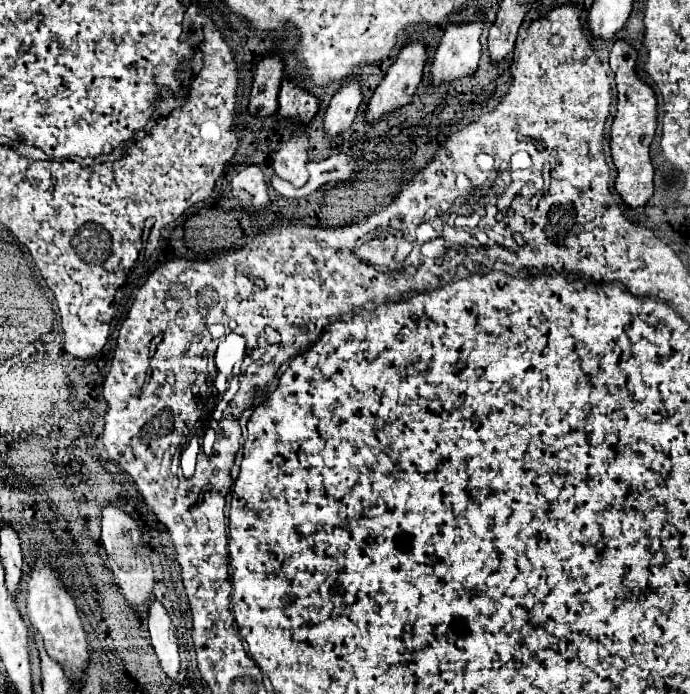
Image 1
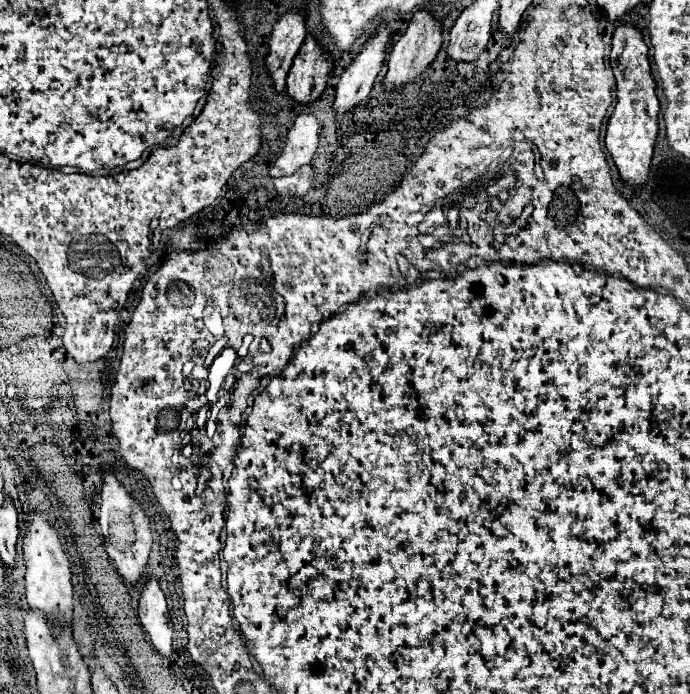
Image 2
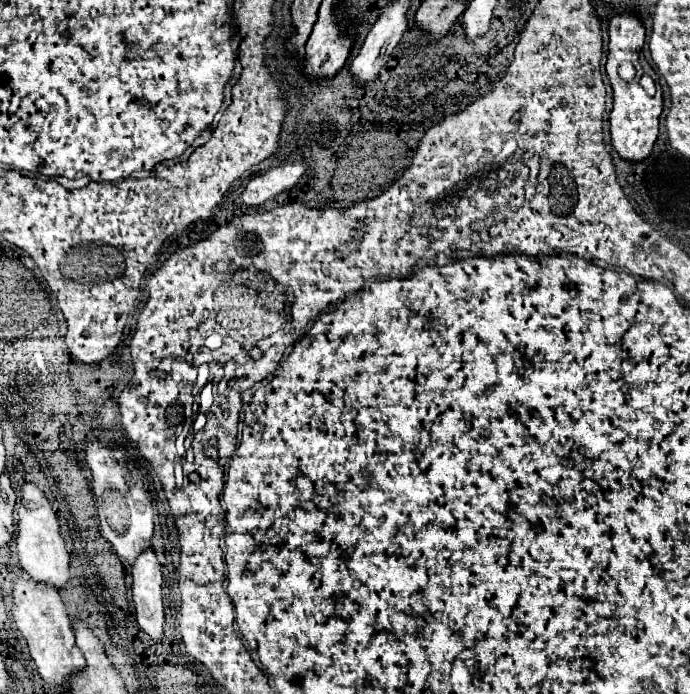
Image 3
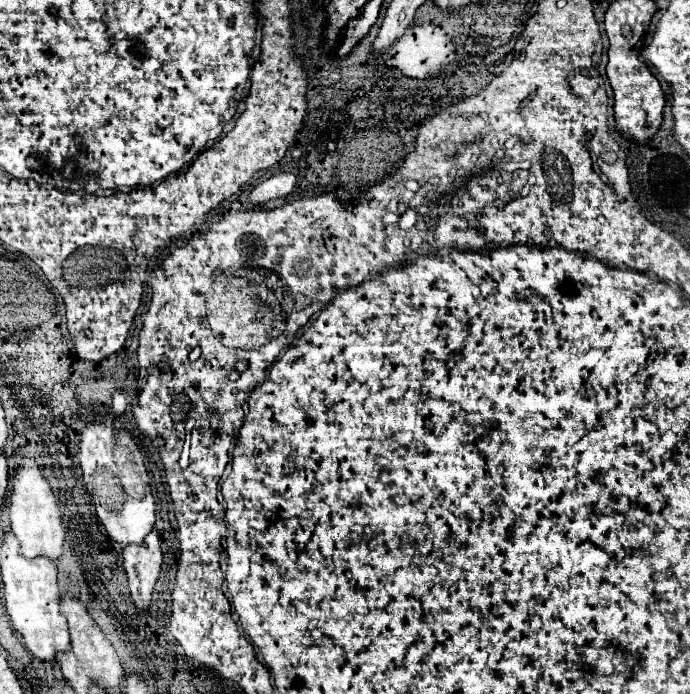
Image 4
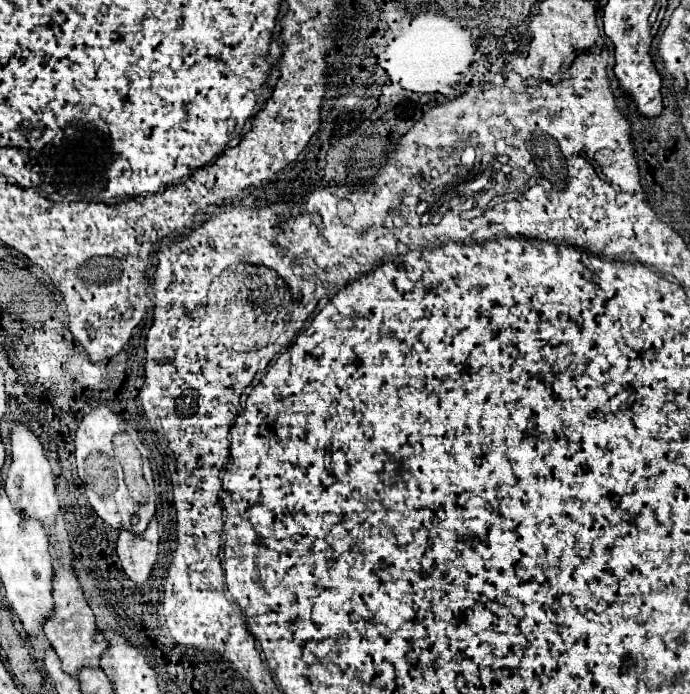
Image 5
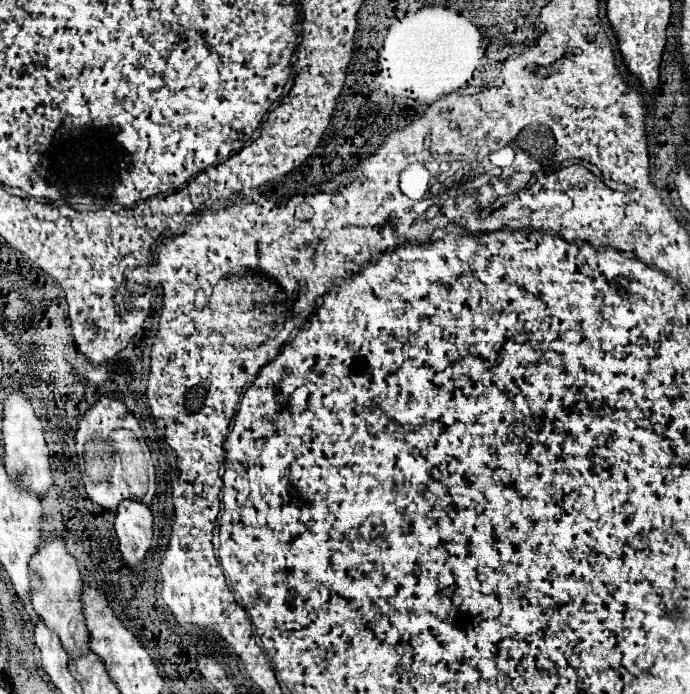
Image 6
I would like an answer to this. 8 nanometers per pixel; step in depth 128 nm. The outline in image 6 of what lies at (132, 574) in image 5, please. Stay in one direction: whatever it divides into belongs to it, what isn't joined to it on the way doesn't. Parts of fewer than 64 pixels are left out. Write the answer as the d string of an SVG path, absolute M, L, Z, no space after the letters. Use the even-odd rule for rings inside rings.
M122 500L116 514L120 552L126 564L140 564L152 542L152 512L138 500Z

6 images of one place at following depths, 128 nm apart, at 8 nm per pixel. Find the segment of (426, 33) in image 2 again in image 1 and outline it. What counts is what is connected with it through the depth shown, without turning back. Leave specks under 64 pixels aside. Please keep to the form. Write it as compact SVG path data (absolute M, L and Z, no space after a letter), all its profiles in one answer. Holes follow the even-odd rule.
M416 38L402 46L394 64L388 68L386 76L368 102L368 120L380 120L384 112L392 112L392 108L400 108L400 104L408 104L412 100L422 80L426 60L428 54L424 40Z

